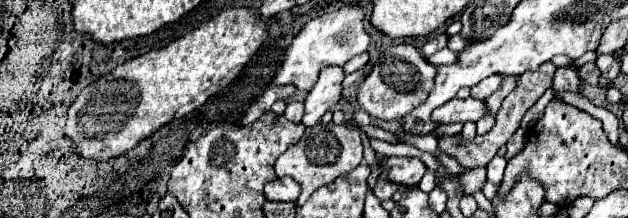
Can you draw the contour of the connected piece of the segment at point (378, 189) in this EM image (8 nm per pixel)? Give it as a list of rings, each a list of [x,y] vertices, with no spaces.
[[[379,177],[379,179],[377,179],[377,185],[373,187],[373,193],[375,193],[375,197],[377,197],[379,201],[391,199],[391,195],[393,195],[395,191],[397,191],[397,185],[389,183],[389,179],[385,179],[385,177]]]

